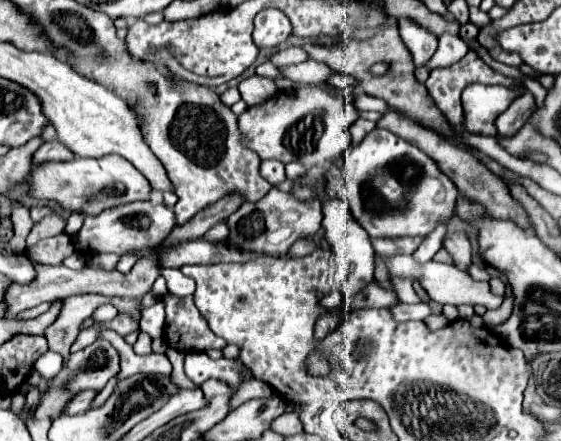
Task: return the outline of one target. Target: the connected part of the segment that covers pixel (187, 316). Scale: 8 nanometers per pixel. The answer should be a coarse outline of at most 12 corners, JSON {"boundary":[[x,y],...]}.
{"boundary":[[165,295],[165,337],[173,349],[221,349],[193,297]]}

